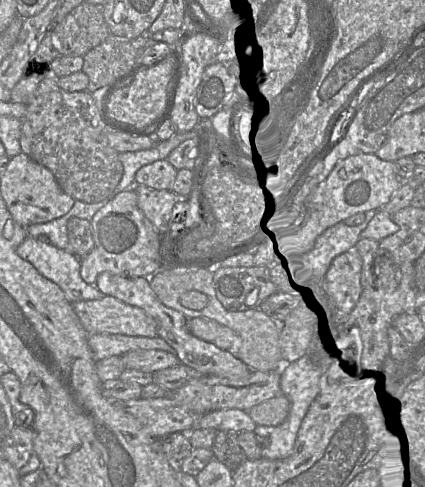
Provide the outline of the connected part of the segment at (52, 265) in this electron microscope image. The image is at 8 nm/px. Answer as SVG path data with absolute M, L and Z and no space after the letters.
M30 236L17 247L16 252L41 275L56 283L71 303L101 299L105 296L96 285L88 284L81 278L81 259L75 254Z

